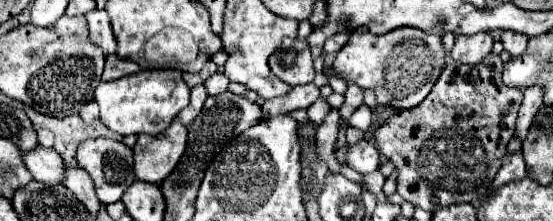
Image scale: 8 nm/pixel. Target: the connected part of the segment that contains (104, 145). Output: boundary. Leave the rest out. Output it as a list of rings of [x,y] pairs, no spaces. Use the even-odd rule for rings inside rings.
[[[86,139],[84,143],[80,143],[80,147],[76,151],[76,161],[94,179],[96,195],[98,195],[98,199],[104,205],[120,201],[120,197],[124,195],[128,185],[132,185],[136,181],[134,167],[132,167],[132,163],[134,163],[132,149],[128,145],[124,145],[122,141],[114,141],[114,139]]]

